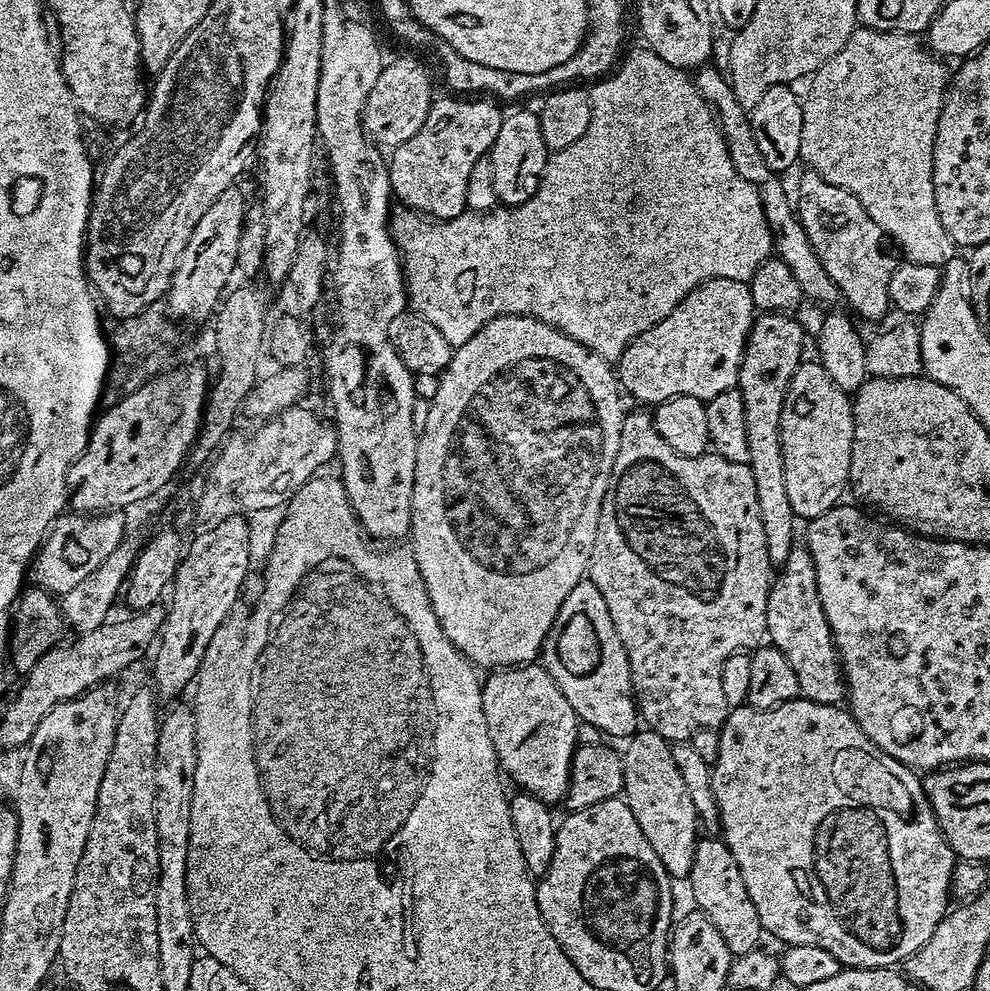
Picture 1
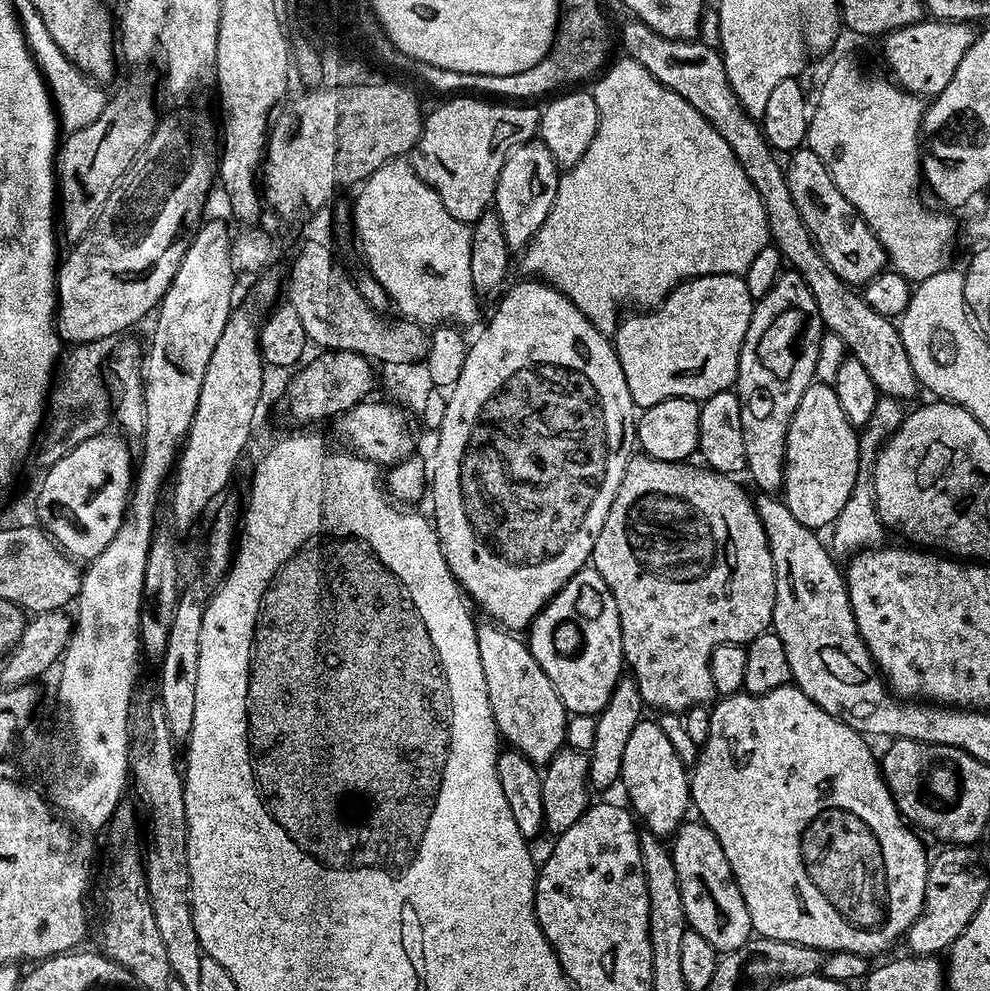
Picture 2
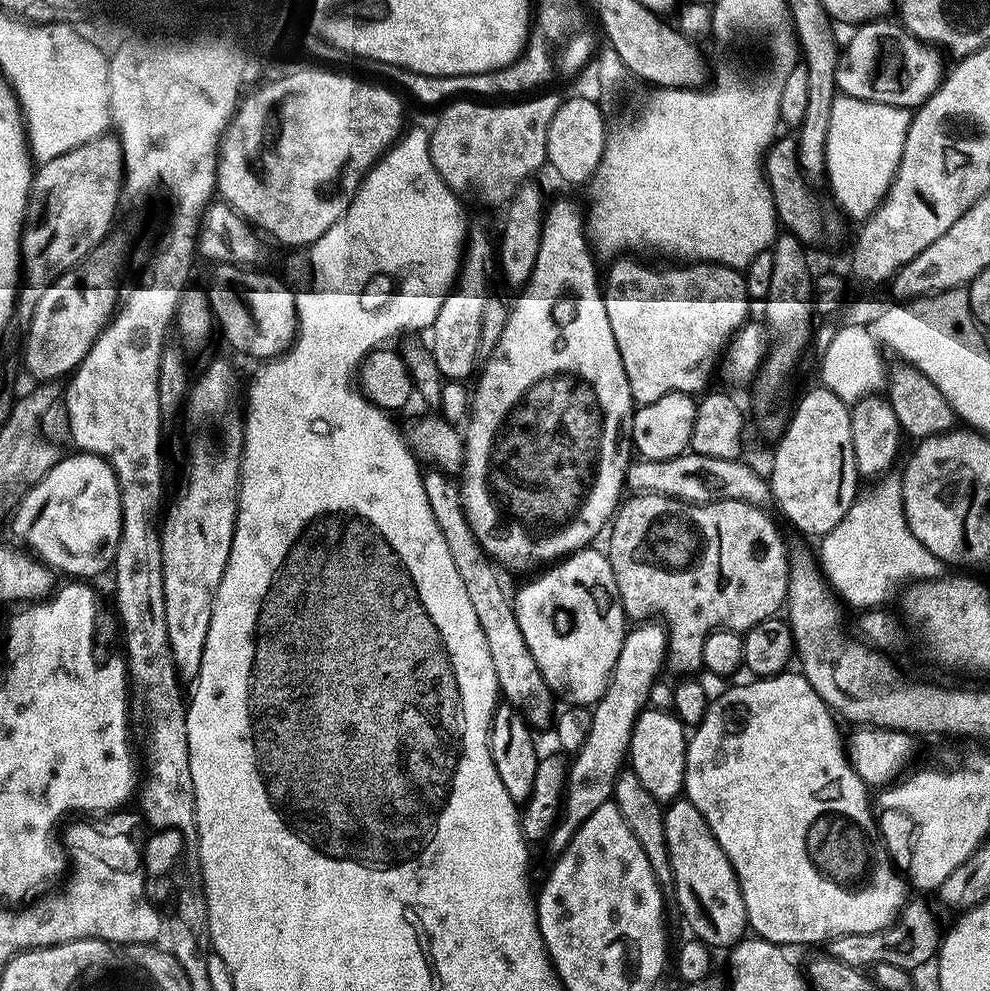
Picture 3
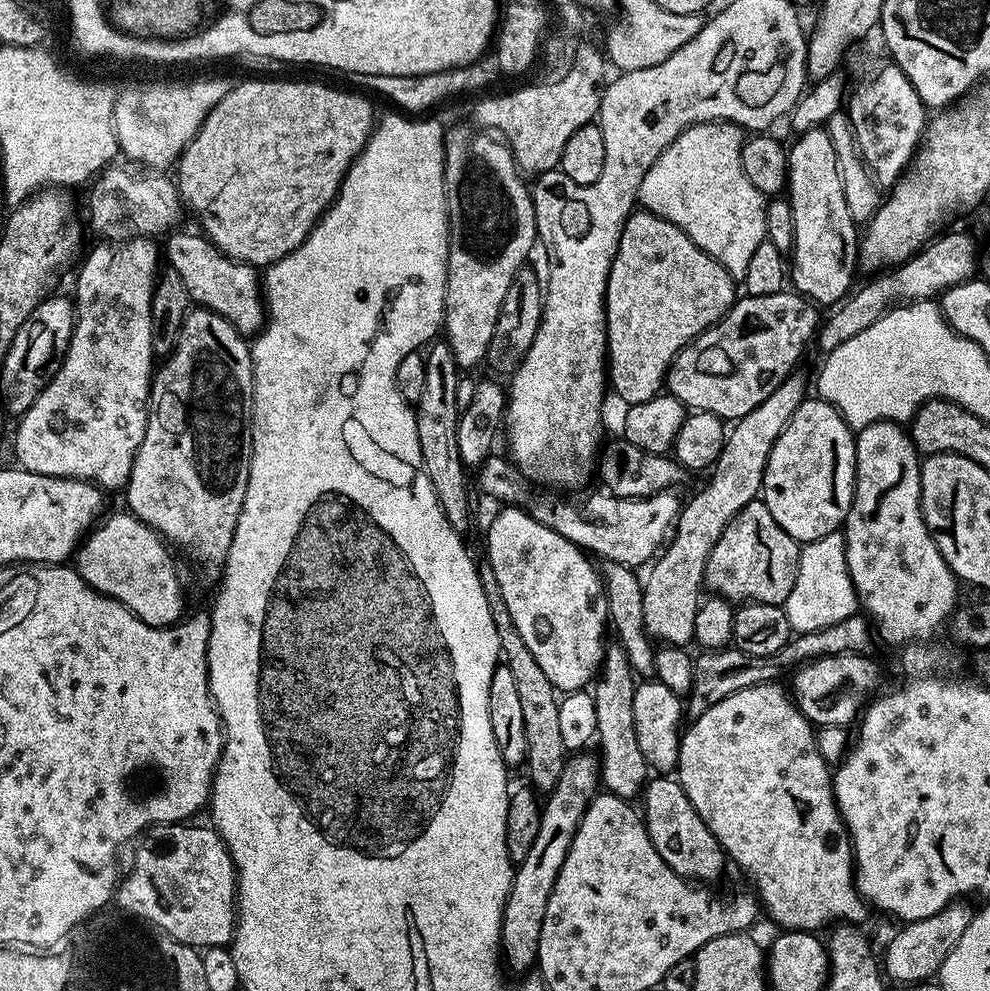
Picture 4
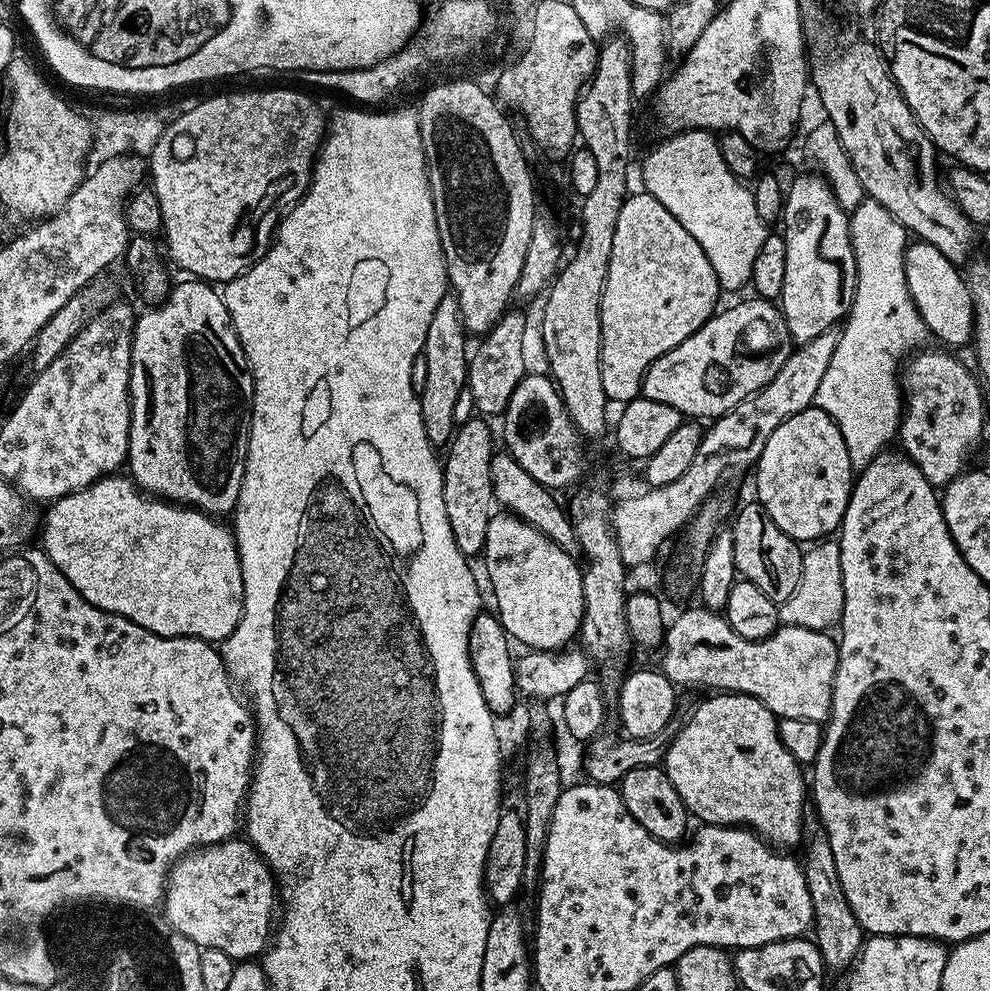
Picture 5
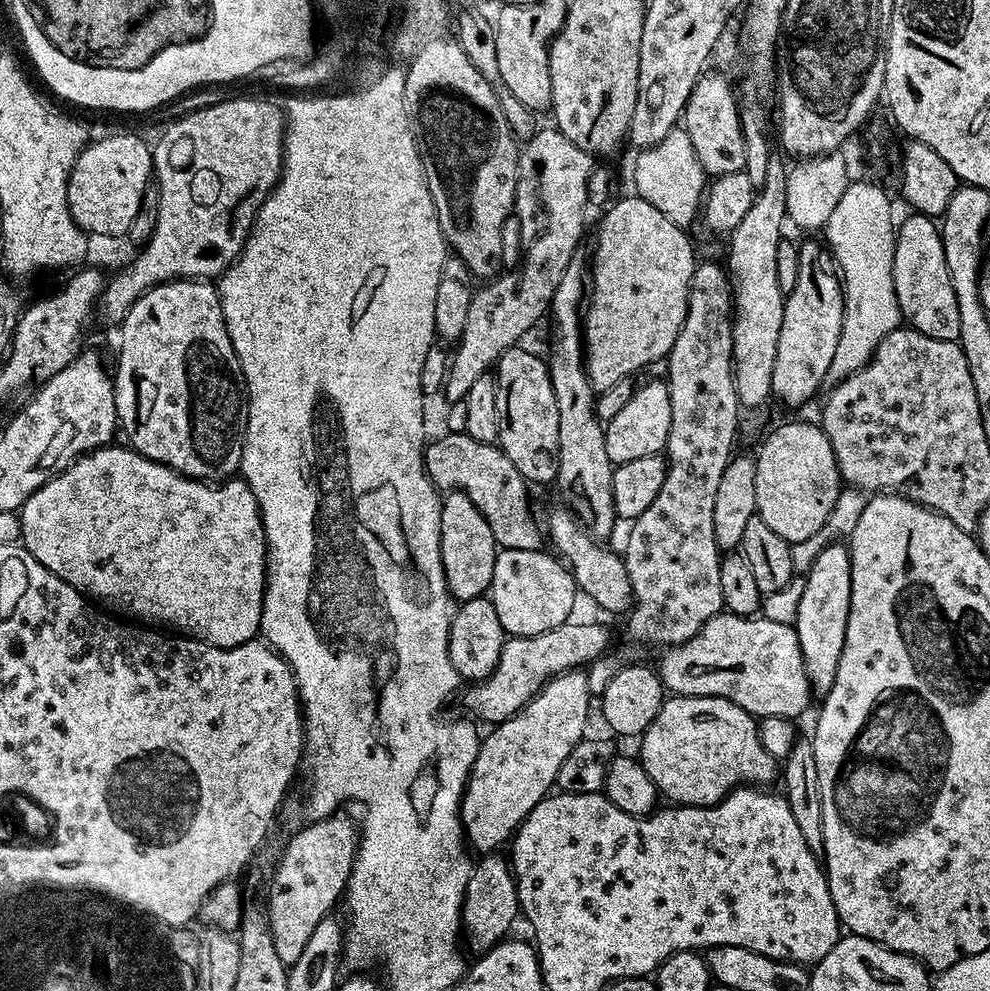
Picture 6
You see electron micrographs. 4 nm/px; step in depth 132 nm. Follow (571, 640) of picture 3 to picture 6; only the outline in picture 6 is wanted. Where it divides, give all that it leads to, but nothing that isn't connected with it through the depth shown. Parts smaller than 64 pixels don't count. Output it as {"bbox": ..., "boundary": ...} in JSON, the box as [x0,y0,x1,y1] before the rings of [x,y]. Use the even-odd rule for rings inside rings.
{"bbox":[490,548,576,636],"boundary":[[[508,548],[497,551],[490,599],[508,636],[533,636],[568,623],[576,596],[576,579],[551,551]]]}

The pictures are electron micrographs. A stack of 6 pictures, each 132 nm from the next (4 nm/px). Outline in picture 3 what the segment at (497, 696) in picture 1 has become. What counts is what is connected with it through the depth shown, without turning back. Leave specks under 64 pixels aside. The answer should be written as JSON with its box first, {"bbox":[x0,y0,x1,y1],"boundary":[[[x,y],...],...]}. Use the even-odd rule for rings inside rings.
{"bbox":[423,471,554,730],"boundary":[[[425,471],[423,473],[426,498],[430,502],[430,510],[434,510],[434,518],[446,538],[446,546],[450,546],[450,558],[454,558],[454,567],[458,569],[462,583],[466,586],[466,595],[470,597],[470,603],[474,606],[474,615],[478,617],[478,622],[482,626],[482,634],[486,634],[486,646],[490,646],[490,658],[494,661],[494,674],[498,678],[500,687],[499,695],[513,708],[516,708],[533,729],[539,730],[539,728],[546,727],[547,724],[549,727],[554,716],[554,711],[552,712],[554,696],[538,670],[538,662],[534,662],[534,654],[530,654],[530,646],[526,646],[526,638],[522,638],[522,630],[516,621],[513,601],[510,599],[509,593],[508,596],[504,593],[504,588],[500,585],[500,578],[494,568],[496,566],[490,561],[488,553],[481,547],[479,541],[476,540],[472,527],[468,524],[469,513],[466,511],[466,504],[464,512],[464,504],[460,501],[459,490],[447,480],[449,477],[443,471],[432,471],[436,472]]]}

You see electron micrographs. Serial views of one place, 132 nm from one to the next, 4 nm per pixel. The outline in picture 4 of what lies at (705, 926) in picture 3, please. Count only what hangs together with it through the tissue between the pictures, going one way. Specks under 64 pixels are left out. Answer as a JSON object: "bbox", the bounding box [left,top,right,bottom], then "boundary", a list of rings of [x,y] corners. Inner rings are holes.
{"bbox":[642,774,726,882],"boundary":[[[668,774],[653,775],[644,786],[643,800],[642,819],[650,834],[650,842],[654,842],[654,850],[658,850],[658,854],[662,854],[662,862],[666,862],[666,866],[670,866],[670,870],[674,870],[689,882],[708,882],[704,880],[716,880],[723,874],[726,857],[722,846],[718,842],[718,838],[714,838],[714,834],[710,834],[710,826],[706,826],[706,822],[702,822],[702,818],[690,802],[690,798],[686,798],[686,790],[682,790],[679,779]]]}

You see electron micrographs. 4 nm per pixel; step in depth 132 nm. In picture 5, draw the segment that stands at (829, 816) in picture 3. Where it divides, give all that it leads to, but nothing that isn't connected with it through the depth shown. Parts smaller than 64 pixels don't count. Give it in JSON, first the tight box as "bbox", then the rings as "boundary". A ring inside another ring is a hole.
{"bbox":[662,692,806,846],"boundary":[[[737,692],[709,696],[712,697],[702,701],[693,710],[692,716],[690,712],[664,756],[662,767],[670,782],[674,782],[674,790],[678,790],[689,813],[695,819],[697,816],[701,825],[747,826],[773,846],[799,845],[806,832],[806,776],[800,773],[803,772],[802,765],[793,758],[790,750],[786,750],[786,746],[782,746],[778,738],[777,716],[766,710],[758,698]]]}

